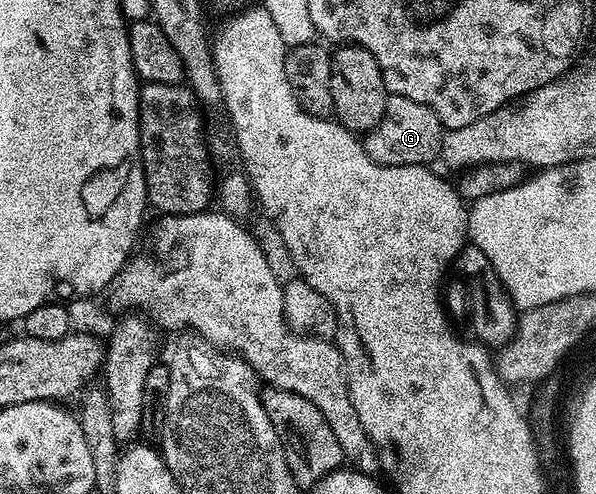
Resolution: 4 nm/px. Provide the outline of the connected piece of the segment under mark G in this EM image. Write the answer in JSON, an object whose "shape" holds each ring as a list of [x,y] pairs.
{"shape":[[[388,94],[384,116],[376,127],[362,136],[361,142],[365,153],[381,165],[422,167],[434,164],[434,159],[440,158],[444,134],[443,122],[429,105],[421,105],[421,101],[413,101],[409,97]]]}

